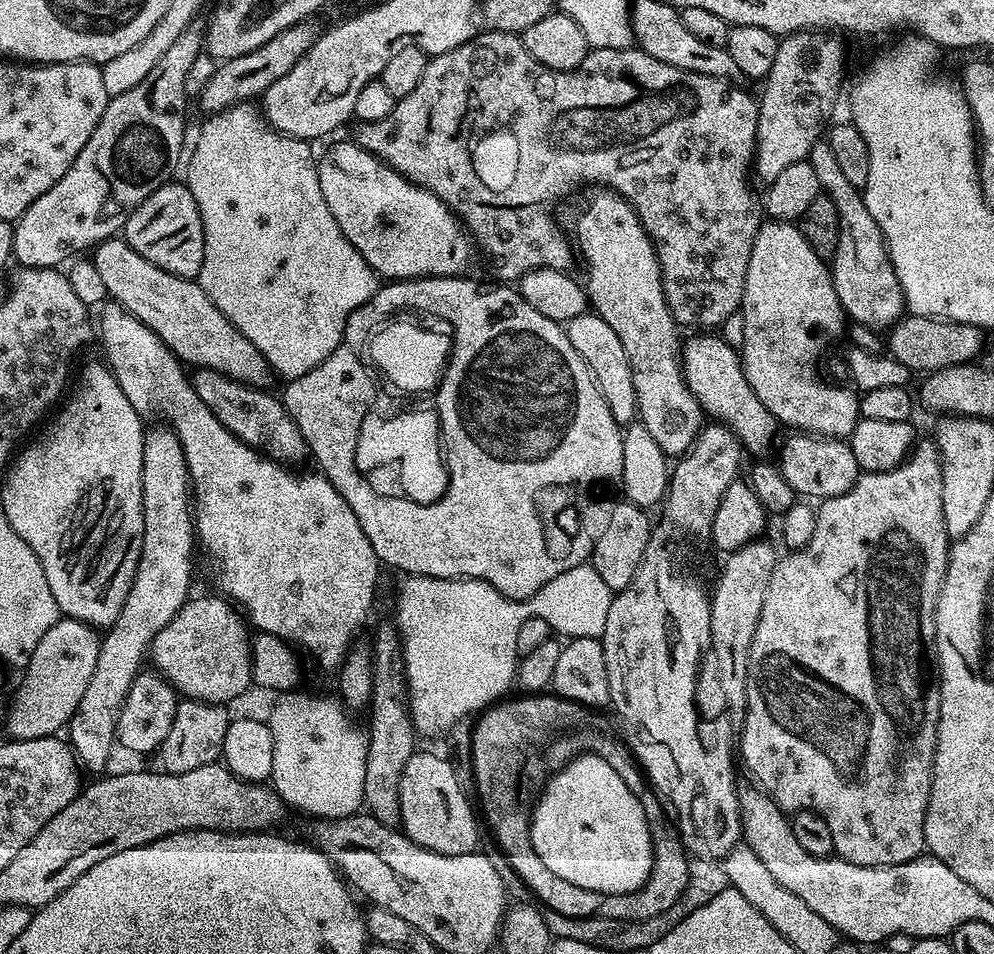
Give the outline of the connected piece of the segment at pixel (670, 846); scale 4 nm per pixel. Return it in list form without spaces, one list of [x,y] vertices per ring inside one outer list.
[[[648,798],[641,799],[640,802],[642,814],[646,814],[652,843],[652,869],[646,882],[633,892],[605,895],[600,901],[599,915],[618,919],[621,922],[642,922],[643,919],[654,918],[655,915],[669,910],[670,906],[674,906],[674,902],[677,902],[686,890],[690,853],[684,847],[684,839],[680,837],[677,821],[670,815],[669,809],[663,803],[660,804],[652,808]]]

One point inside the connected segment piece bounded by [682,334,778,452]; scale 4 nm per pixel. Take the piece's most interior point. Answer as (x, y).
(712, 369)

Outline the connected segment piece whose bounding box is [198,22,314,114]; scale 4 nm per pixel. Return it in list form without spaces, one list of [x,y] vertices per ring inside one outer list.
[[[301,22],[290,26],[286,30],[274,34],[274,38],[270,38],[270,42],[258,46],[258,50],[250,50],[250,54],[242,54],[238,58],[230,58],[217,63],[214,78],[210,78],[210,82],[206,82],[206,86],[198,97],[198,103],[204,114],[225,112],[235,104],[255,101],[255,96],[256,99],[263,97],[264,91],[270,86],[274,86],[274,82],[278,82],[278,78],[282,78],[282,74],[294,70],[294,66],[306,54],[306,50],[310,50],[314,39],[314,31],[312,32],[310,25],[311,23]]]

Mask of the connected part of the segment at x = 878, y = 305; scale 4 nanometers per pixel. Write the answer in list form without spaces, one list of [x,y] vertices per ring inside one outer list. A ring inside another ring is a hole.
[[[827,139],[816,141],[807,161],[814,166],[821,189],[834,202],[840,219],[838,250],[830,261],[838,302],[844,307],[847,319],[860,324],[865,330],[888,330],[905,315],[906,305],[898,274],[894,270],[892,259],[888,257],[884,235],[874,218],[870,218],[870,210],[866,210],[861,189],[850,186],[850,181],[842,175],[838,161],[834,158],[834,150],[830,150]]]

